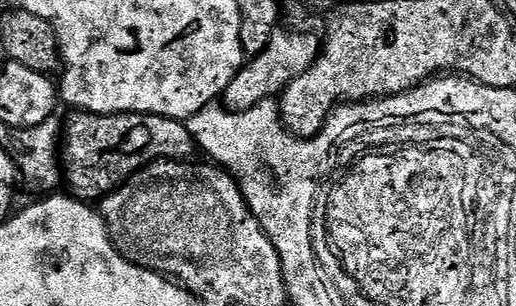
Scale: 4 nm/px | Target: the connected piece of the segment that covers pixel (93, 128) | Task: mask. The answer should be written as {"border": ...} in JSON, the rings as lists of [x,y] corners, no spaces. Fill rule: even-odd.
{"border":[[[80,111],[71,114],[70,124],[64,127],[64,142],[60,147],[60,162],[65,178],[70,178],[69,190],[83,201],[101,201],[122,186],[130,176],[154,163],[157,159],[180,159],[183,161],[195,154],[196,144],[190,136],[190,130],[181,119],[169,119],[163,115],[148,113],[116,113],[115,115],[97,115]]]}

